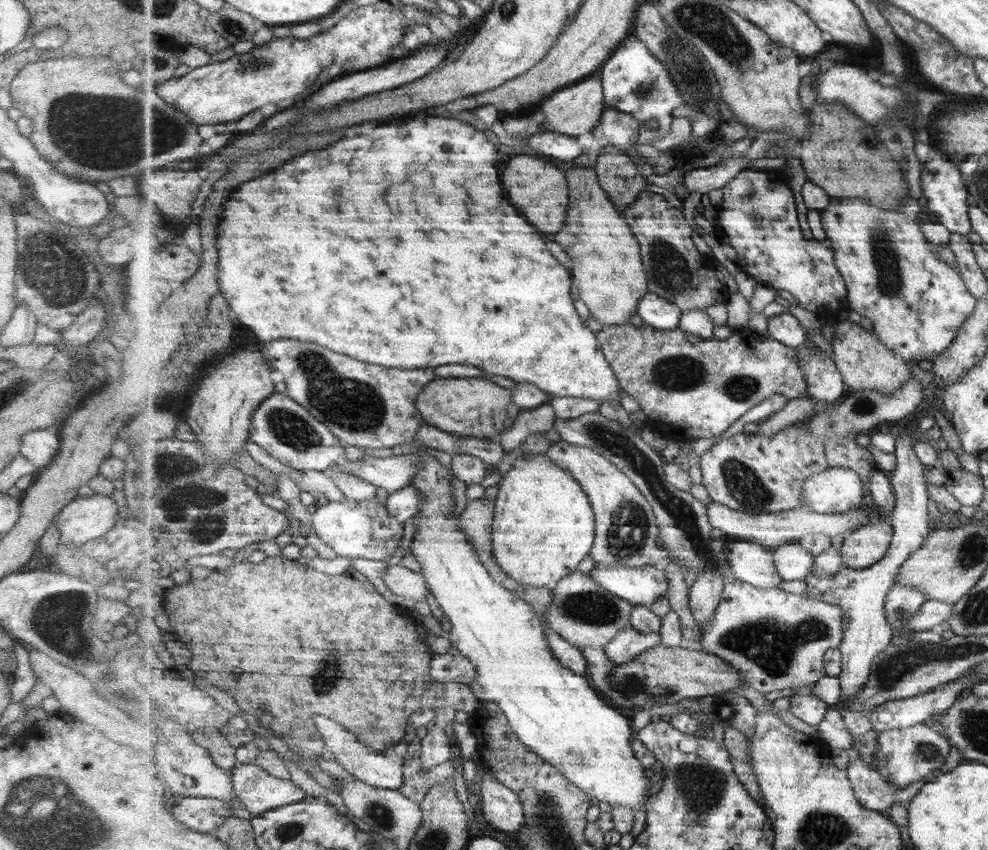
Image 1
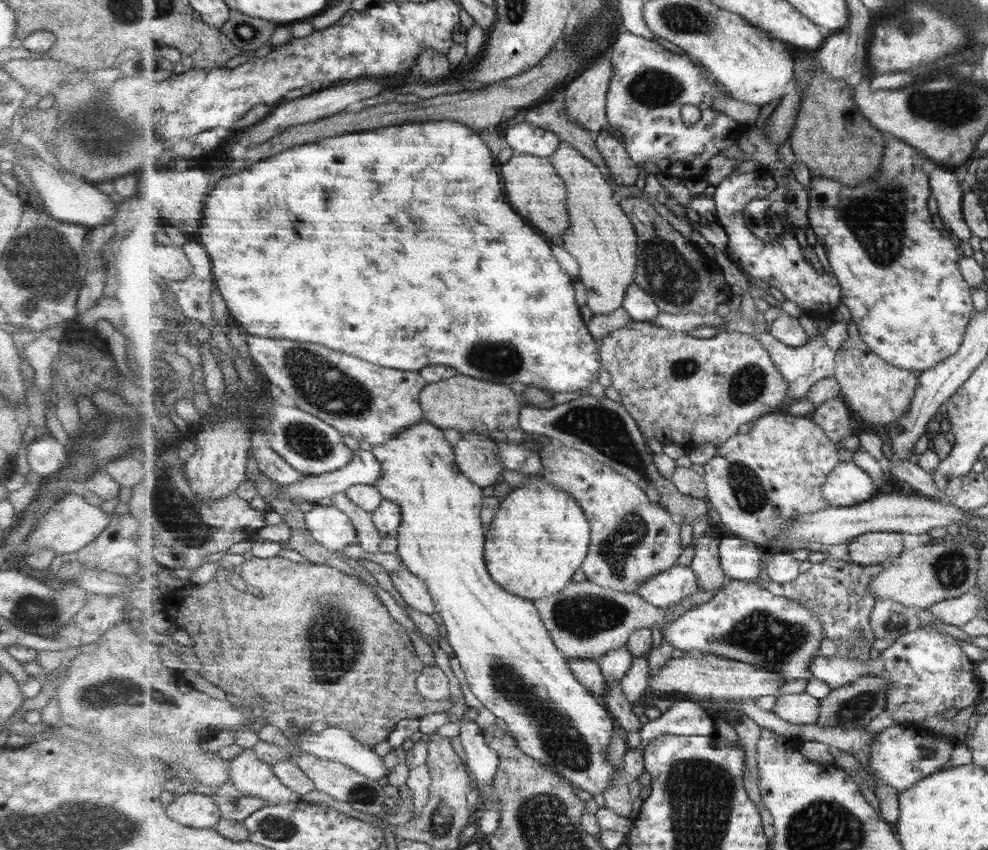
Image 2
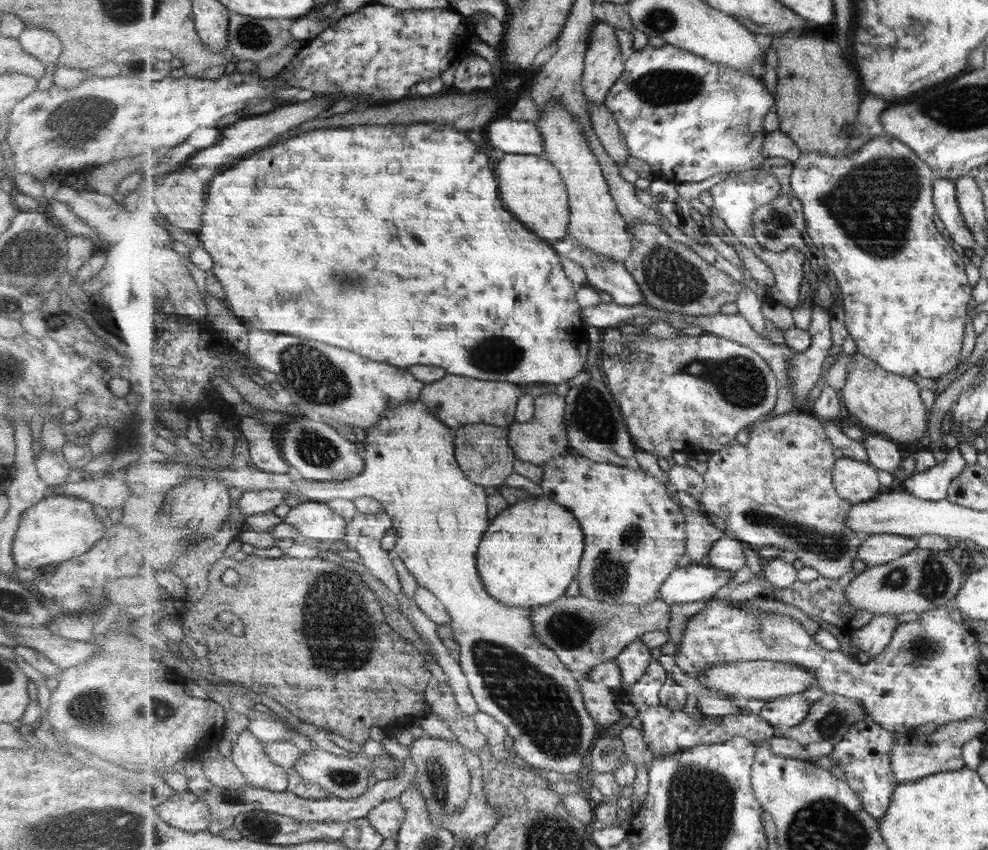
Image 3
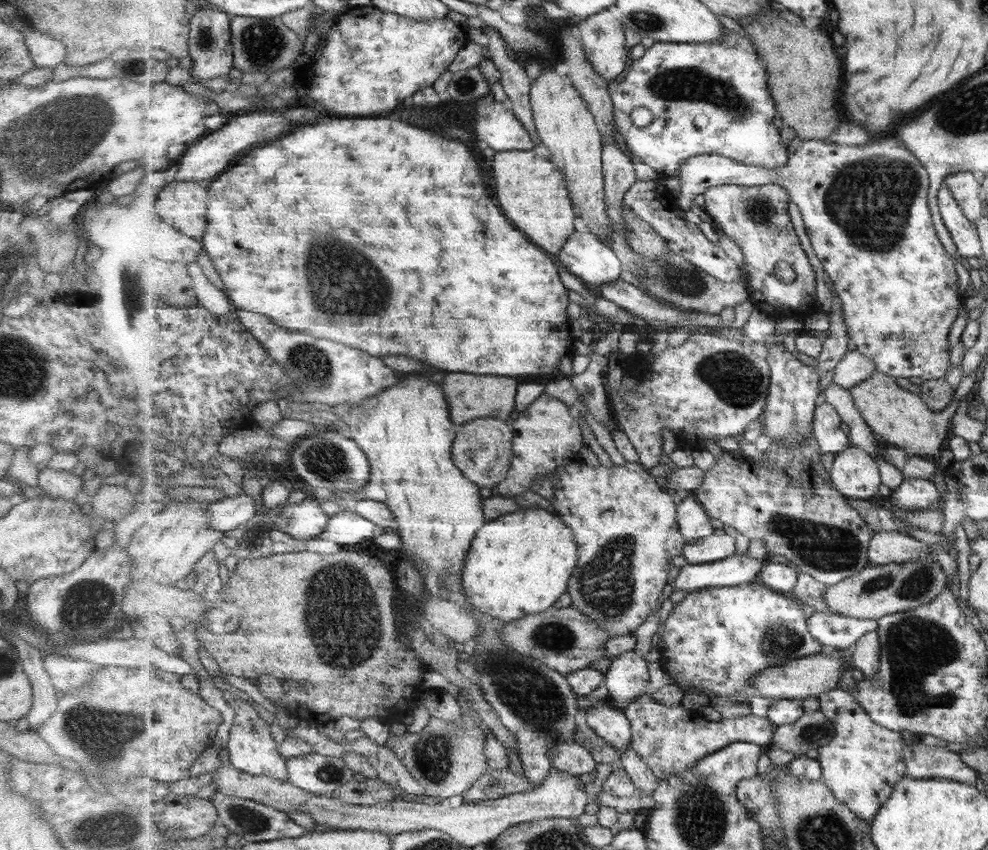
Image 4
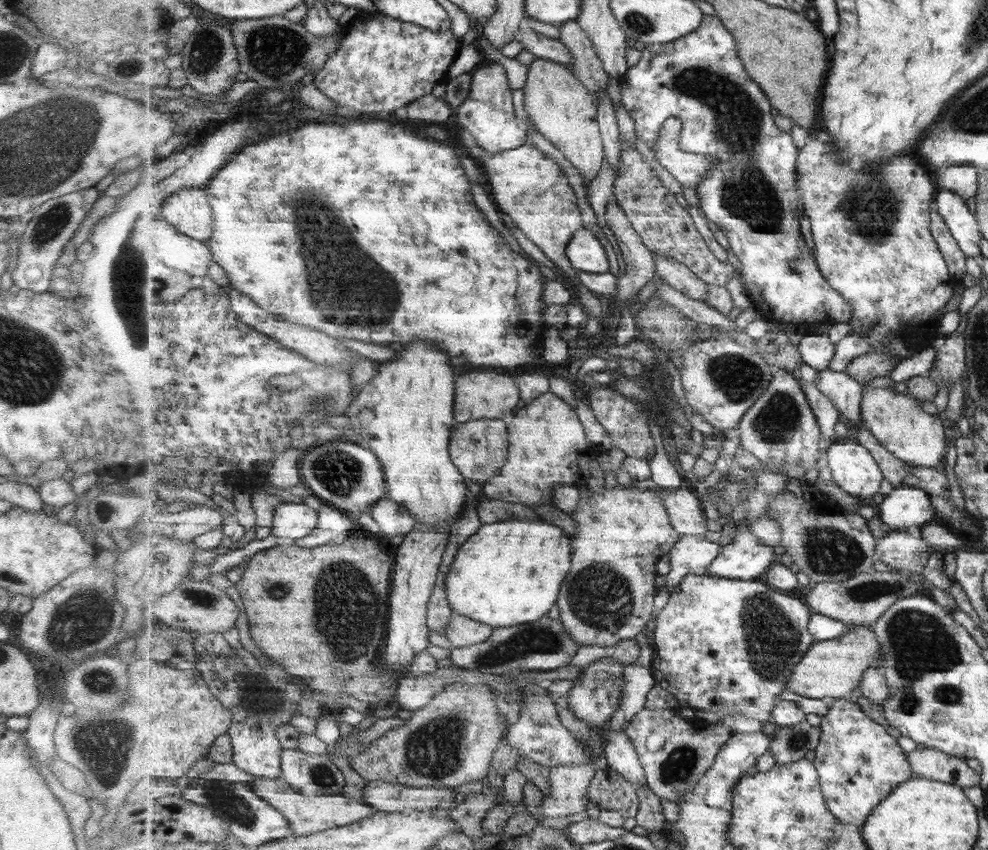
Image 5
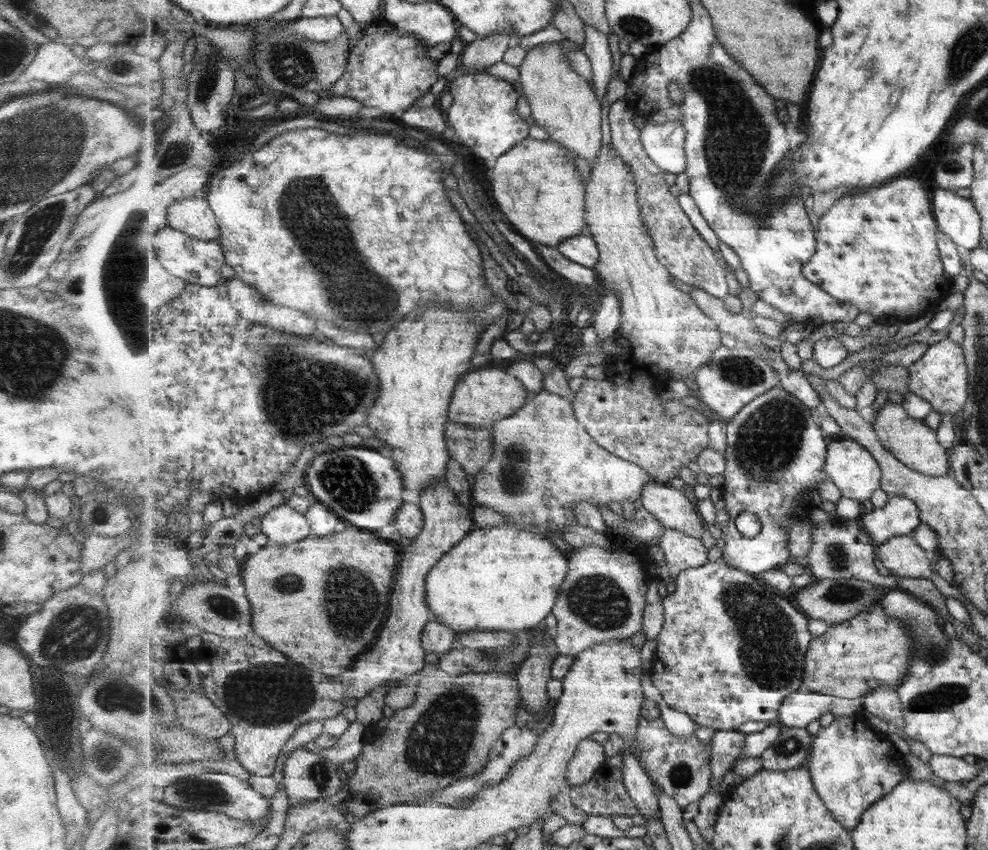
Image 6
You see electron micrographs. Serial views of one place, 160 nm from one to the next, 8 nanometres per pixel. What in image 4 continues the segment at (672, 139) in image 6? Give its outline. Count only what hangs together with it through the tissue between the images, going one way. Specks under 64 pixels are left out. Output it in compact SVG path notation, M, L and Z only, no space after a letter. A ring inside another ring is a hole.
M886 135L885 137L880 137L879 139L871 139L867 142L866 145L861 146L848 146L841 145L837 143L827 142L824 140L804 140L799 147L790 155L790 160L787 166L783 168L763 168L763 167L754 167L749 165L741 164L733 159L721 156L721 155L699 155L688 158L684 162L684 166L680 168L680 175L678 176L680 180L680 193L677 194L678 197L678 205L682 208L683 212L690 211L691 206L693 206L693 200L699 196L699 194L704 195L708 189L711 187L718 187L723 185L741 185L741 186L761 186L769 183L777 183L780 185L784 185L786 189L790 192L791 202L796 204L796 206L800 209L800 213L802 214L802 219L805 222L805 230L807 235L809 236L812 248L816 253L816 256L819 258L822 263L822 268L824 272L829 275L830 280L834 282L835 289L837 290L838 296L842 300L842 306L844 310L844 318L846 321L846 325L848 326L849 336L851 336L851 340L853 340L856 345L856 350L862 352L865 356L872 358L873 362L877 365L878 372L885 373L886 375L893 377L905 377L905 378L913 378L913 376L918 376L923 381L938 379L945 377L947 374L947 368L949 368L949 350L947 350L947 342L949 342L949 330L951 330L951 326L953 326L953 322L959 318L959 314L961 314L961 308L964 306L964 300L966 298L965 293L959 291L959 276L957 276L957 270L955 270L955 260L947 252L947 249L944 247L944 244L941 242L941 239L938 237L936 233L936 228L933 227L933 218L931 218L931 210L929 210L929 206L927 206L927 190L929 190L929 173L928 169L925 168L925 165L915 156L909 148L906 147L906 144L901 141L899 138L895 136Z

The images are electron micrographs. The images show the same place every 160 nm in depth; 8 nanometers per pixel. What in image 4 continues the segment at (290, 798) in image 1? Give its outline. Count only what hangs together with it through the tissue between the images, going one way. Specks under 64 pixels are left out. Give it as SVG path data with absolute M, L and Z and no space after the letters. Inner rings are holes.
M225 690L225 695L229 706L235 709L235 722L230 730L230 739L225 750L230 754L230 763L234 768L255 776L268 776L278 781L289 781L290 774L286 758L277 748L277 740L271 734L269 722L265 722L253 703L247 702L243 698L231 694Z

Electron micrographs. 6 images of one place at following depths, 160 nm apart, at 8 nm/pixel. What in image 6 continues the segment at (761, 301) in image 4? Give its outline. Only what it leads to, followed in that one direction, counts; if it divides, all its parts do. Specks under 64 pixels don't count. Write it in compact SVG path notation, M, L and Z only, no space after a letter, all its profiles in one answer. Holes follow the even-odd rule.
M699 1L690 3L693 11L692 22L685 29L685 32L678 36L676 39L669 40L662 46L654 47L644 59L641 59L638 63L634 74L628 81L630 85L629 92L627 94L627 101L637 114L643 116L645 119L652 120L655 124L667 124L670 120L680 120L686 130L686 176L689 178L689 193L697 201L705 219L709 221L709 224L713 227L713 230L719 235L719 238L723 243L728 245L740 258L742 269L748 275L748 282L751 288L758 296L760 300L764 300L771 306L784 312L794 322L800 322L806 326L817 327L821 322L853 322L862 312L857 308L857 305L849 304L845 301L837 300L836 297L831 296L824 288L821 288L820 284L815 284L812 280L804 275L804 266L812 259L815 254L816 246L818 245L817 231L815 226L807 214L807 208L805 208L805 202L803 201L800 192L794 194L794 196L788 196L784 200L778 200L778 202L770 202L768 198L768 190L773 179L776 179L778 168L785 159L791 155L791 144L787 140L787 130L785 130L785 123L781 122L777 118L777 110L779 106L775 106L775 97L765 90L764 85L757 84L757 80L745 70L741 68L729 54L728 49L720 43L719 37L716 35L715 24L713 24L712 16L709 11L705 9ZM672 83L679 83L685 91L685 100L683 102L675 102L669 94L668 86Z

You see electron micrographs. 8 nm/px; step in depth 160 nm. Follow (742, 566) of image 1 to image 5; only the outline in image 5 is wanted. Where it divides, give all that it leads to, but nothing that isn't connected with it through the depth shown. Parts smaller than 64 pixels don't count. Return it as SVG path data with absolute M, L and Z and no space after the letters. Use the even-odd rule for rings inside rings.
M682 535L669 554L670 571L665 575L663 586L669 591L673 586L679 586L691 573L702 575L718 558L721 550L723 547L709 542L704 536Z

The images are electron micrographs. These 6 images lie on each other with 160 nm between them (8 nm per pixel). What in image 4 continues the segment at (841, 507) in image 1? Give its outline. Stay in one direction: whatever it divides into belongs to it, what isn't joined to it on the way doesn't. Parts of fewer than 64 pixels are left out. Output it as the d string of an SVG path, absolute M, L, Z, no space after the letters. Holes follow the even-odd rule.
M854 445L835 454L830 474L837 491L853 499L869 500L877 496L881 486L877 459Z

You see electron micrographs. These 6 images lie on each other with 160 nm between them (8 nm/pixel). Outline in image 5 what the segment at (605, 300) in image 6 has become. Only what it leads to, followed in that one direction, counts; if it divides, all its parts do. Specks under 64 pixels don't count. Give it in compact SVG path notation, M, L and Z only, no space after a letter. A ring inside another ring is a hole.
M614 193L609 197L606 204L605 221L613 232L622 252L622 258L626 263L626 273L618 278L617 292L614 296L614 309L620 310L625 304L624 302L628 302L627 300L629 300L631 296L637 294L641 288L645 288L647 282L656 276L656 262L654 254L641 242L641 235L631 226L630 218L623 209L621 209L621 206L618 205L616 198L614 198Z

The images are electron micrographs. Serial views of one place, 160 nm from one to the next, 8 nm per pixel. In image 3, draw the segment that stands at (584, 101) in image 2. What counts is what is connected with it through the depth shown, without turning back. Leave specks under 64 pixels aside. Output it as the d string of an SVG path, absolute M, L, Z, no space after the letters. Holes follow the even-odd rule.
M601 20L591 29L590 42L585 55L583 90L589 102L605 103L611 87L625 71L618 29Z

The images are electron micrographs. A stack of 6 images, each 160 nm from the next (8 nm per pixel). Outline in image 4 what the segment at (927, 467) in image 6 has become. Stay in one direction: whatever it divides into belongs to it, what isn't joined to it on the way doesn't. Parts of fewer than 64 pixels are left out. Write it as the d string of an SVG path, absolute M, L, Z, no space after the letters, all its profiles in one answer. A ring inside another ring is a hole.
M876 372L865 382L850 388L850 391L855 399L855 406L875 435L888 445L925 458L937 459L942 452L943 442L951 431L951 418L964 408L962 402L953 400L943 412L933 412L920 394L901 388L895 377L882 372Z

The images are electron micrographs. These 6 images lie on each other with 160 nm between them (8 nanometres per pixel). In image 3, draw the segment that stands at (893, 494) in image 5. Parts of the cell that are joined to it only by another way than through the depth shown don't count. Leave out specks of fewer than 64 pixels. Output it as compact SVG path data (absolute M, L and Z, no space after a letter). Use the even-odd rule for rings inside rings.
M958 446L951 449L945 462L937 464L927 472L914 472L904 480L905 491L921 500L945 500L953 480L961 476L969 465Z

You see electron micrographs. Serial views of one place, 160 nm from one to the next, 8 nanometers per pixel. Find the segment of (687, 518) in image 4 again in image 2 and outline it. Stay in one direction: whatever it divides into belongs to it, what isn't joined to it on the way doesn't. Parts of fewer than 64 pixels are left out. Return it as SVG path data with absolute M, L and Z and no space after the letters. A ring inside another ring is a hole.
M712 532L704 534L695 540L694 559L690 567L696 572L701 591L713 591L719 589L729 580L720 563L721 537Z

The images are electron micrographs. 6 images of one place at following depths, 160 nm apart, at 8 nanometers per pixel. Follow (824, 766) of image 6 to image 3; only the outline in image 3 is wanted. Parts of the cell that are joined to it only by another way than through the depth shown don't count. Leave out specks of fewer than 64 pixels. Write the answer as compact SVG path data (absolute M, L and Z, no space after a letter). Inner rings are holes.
M869 715L851 726L841 742L834 745L831 756L844 771L844 780L860 796L864 809L875 818L882 819L891 804L899 780L892 765L892 750L896 733L877 724Z

